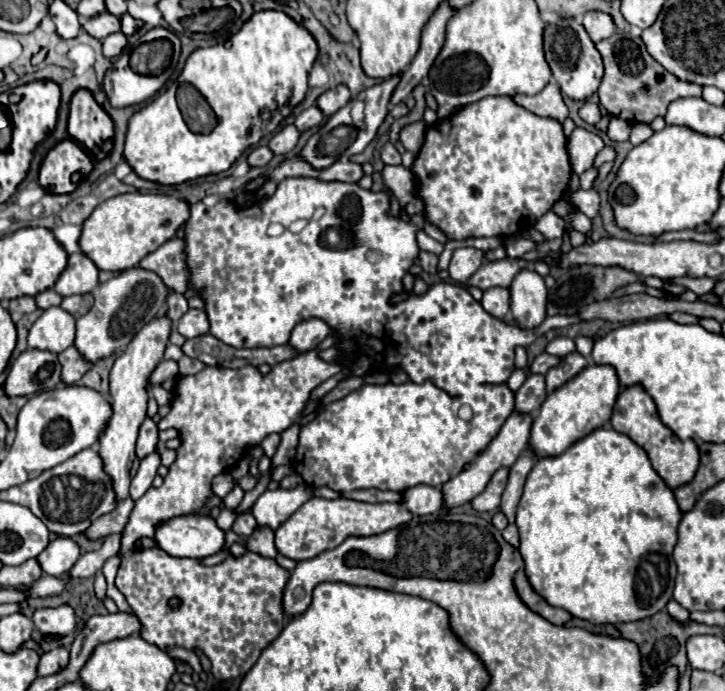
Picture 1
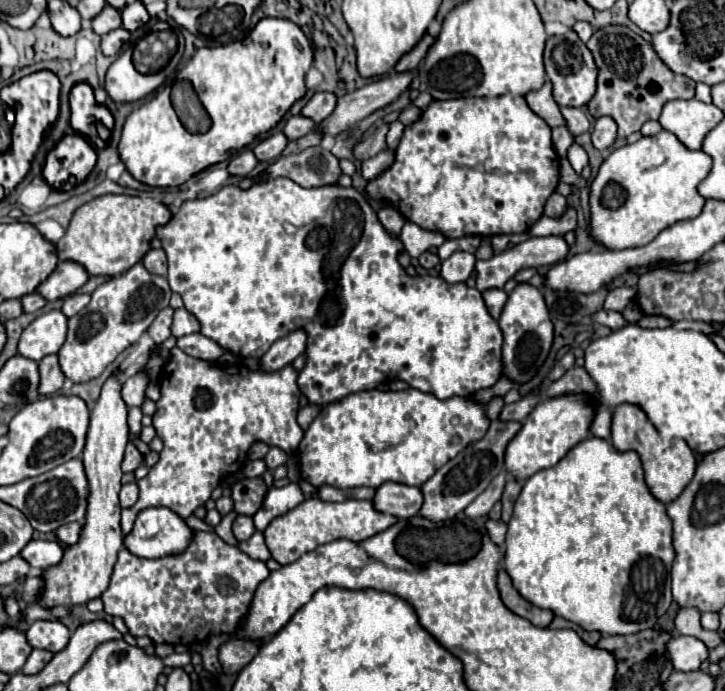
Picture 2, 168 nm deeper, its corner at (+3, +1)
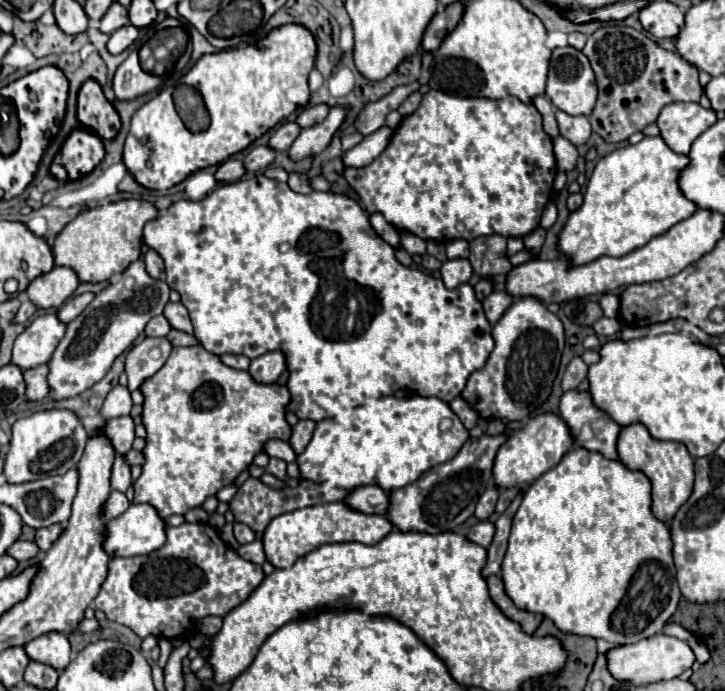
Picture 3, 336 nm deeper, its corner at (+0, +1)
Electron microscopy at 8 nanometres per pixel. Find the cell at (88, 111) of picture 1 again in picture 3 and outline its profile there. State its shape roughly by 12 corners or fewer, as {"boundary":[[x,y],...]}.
{"boundary":[[96,80],[78,92],[78,120],[100,138],[114,138],[120,116]]}

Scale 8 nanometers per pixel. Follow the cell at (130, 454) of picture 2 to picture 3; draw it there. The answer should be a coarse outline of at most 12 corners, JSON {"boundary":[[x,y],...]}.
{"boundary":[[118,454],[110,486],[126,492],[132,484],[130,466]]}

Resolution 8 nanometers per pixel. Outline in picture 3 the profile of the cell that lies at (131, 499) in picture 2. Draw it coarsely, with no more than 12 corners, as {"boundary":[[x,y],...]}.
{"boundary":[[112,490],[102,506],[102,516],[116,518],[128,506],[128,498]]}

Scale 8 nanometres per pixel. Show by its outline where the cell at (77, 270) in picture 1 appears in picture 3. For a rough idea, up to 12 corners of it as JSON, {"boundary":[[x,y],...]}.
{"boundary":[[56,266],[34,278],[26,296],[36,308],[58,308],[74,294],[78,276]]}

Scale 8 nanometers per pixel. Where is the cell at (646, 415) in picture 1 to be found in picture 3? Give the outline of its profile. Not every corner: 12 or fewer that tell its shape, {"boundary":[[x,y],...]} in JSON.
{"boundary":[[646,426],[622,428],[618,458],[652,482],[652,514],[670,522],[690,498],[694,460]]}

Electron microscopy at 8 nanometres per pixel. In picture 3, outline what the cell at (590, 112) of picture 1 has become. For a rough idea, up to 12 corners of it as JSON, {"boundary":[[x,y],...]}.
{"boundary":[[556,110],[560,134],[574,146],[592,134],[586,116]]}

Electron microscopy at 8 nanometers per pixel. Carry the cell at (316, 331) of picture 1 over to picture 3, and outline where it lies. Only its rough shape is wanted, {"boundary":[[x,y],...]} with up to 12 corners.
{"boundary":[[284,354],[254,358],[248,372],[260,384],[274,384],[284,370]]}

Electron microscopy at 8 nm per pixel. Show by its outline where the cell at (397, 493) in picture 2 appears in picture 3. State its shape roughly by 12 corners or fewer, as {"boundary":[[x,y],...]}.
{"boundary":[[378,486],[350,490],[344,504],[362,514],[384,514],[388,498]]}

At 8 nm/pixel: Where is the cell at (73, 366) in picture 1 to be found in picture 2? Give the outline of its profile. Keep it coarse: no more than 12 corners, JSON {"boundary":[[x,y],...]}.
{"boundary":[[57,354],[39,362],[43,396],[61,390],[67,376],[59,366]]}

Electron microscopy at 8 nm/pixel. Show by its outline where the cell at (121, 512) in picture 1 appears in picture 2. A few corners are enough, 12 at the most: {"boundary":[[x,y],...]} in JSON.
{"boundary":[[71,522],[57,530],[57,538],[67,546],[77,544],[81,524]]}

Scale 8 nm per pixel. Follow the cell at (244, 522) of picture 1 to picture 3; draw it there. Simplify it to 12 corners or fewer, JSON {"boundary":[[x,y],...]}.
{"boundary":[[234,524],[234,536],[240,544],[254,540],[248,526]]}

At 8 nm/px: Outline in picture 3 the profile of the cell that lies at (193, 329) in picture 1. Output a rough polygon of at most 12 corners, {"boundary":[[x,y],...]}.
{"boundary":[[168,302],[164,316],[172,328],[194,334],[188,310]]}

